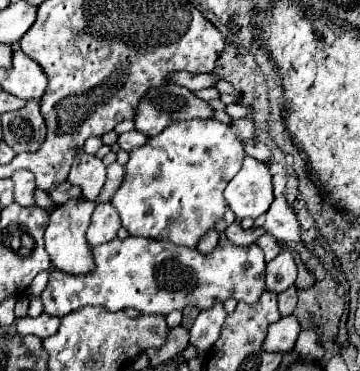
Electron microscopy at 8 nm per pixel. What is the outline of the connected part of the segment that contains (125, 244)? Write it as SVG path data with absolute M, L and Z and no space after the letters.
M145 237L113 239L91 249L95 269L87 275L69 275L55 269L41 293L45 313L61 319L83 305L103 305L109 311L133 307L141 313L167 315L173 309L183 309L187 305L207 309L213 301L223 303L229 297L255 303L265 291L265 259L255 243L239 247L227 241L223 247L217 245L209 255L201 255L197 249L189 251L185 247L169 245L167 241L163 241L159 251L149 245L151 239Z

